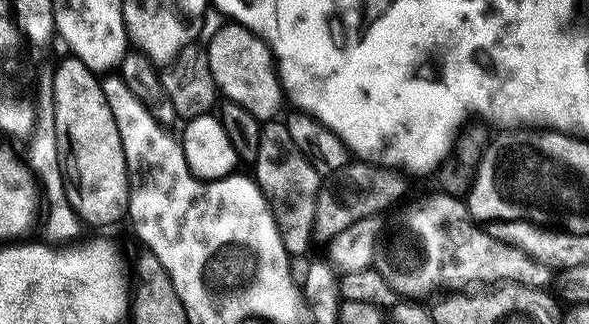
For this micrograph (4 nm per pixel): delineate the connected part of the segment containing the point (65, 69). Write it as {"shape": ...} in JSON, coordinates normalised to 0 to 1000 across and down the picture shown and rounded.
{"shape":[[[110,170],[87,222],[98,478],[117,627],[144,698],[190,694],[195,682],[207,682],[217,654],[217,519],[214,485],[207,478],[207,417],[200,417],[194,343],[187,343],[187,318],[180,318],[180,293],[170,265],[171,241],[149,213],[146,194],[121,170]]]}

